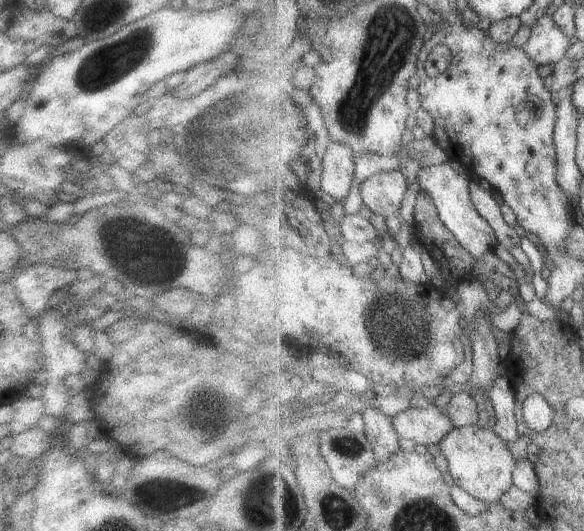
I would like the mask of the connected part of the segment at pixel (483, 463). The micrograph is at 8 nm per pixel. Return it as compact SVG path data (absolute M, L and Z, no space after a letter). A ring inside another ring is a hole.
M478 425L453 429L439 444L441 454L448 462L448 472L454 484L470 496L489 503L500 502L501 497L514 487L517 462L506 441L491 429Z

